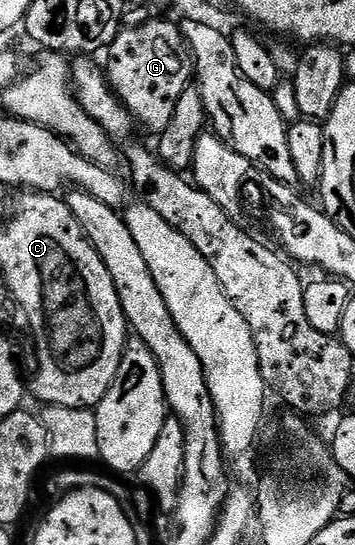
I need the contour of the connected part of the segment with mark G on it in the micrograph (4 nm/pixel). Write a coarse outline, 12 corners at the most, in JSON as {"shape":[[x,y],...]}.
{"shape":[[152,18],[109,45],[109,86],[152,134],[195,76],[181,24]]}

